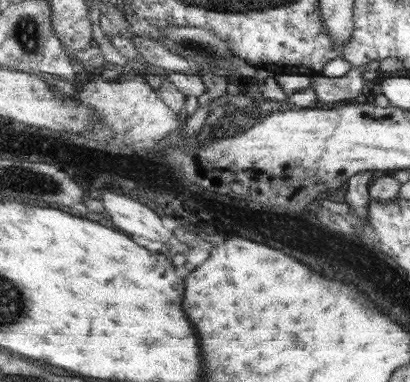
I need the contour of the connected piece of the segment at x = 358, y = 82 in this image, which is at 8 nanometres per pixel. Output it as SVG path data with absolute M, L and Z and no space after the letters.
M351 68L345 76L329 78L329 76L311 76L311 86L317 93L318 100L324 103L337 102L347 104L363 92L364 80L357 68Z

